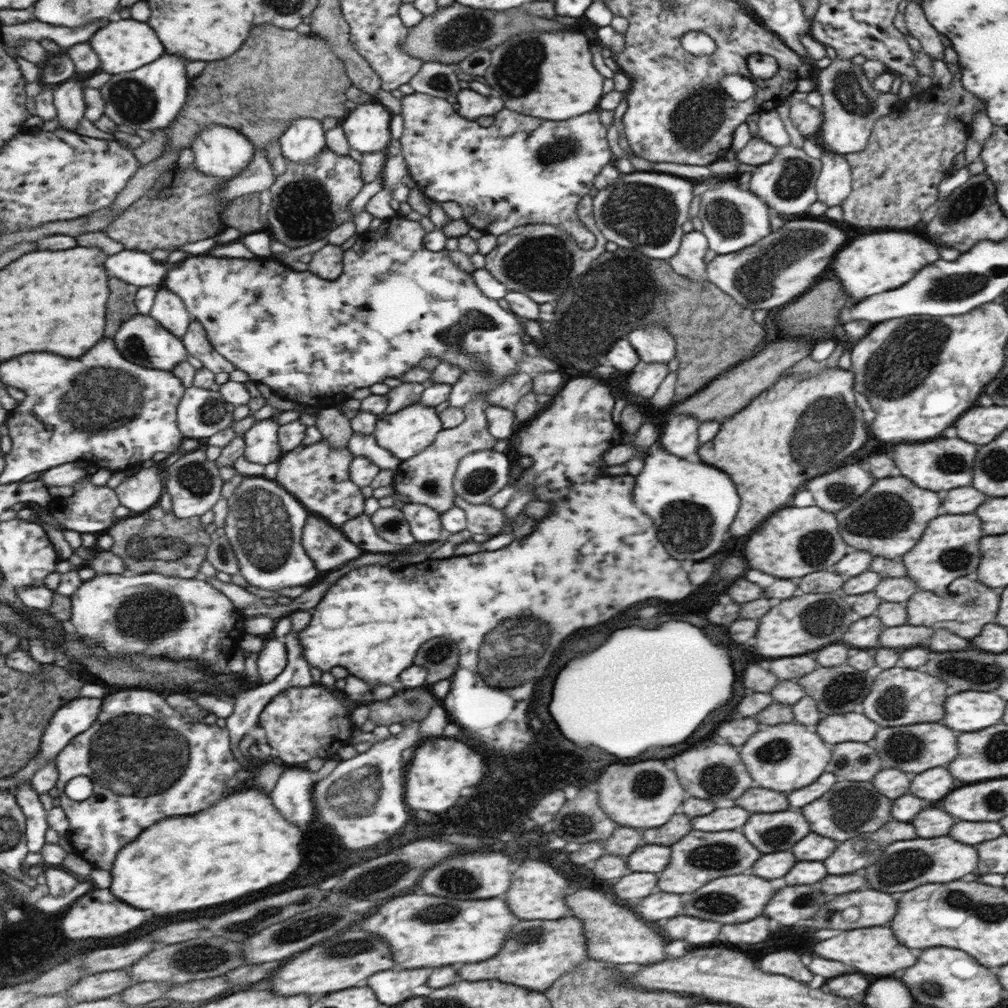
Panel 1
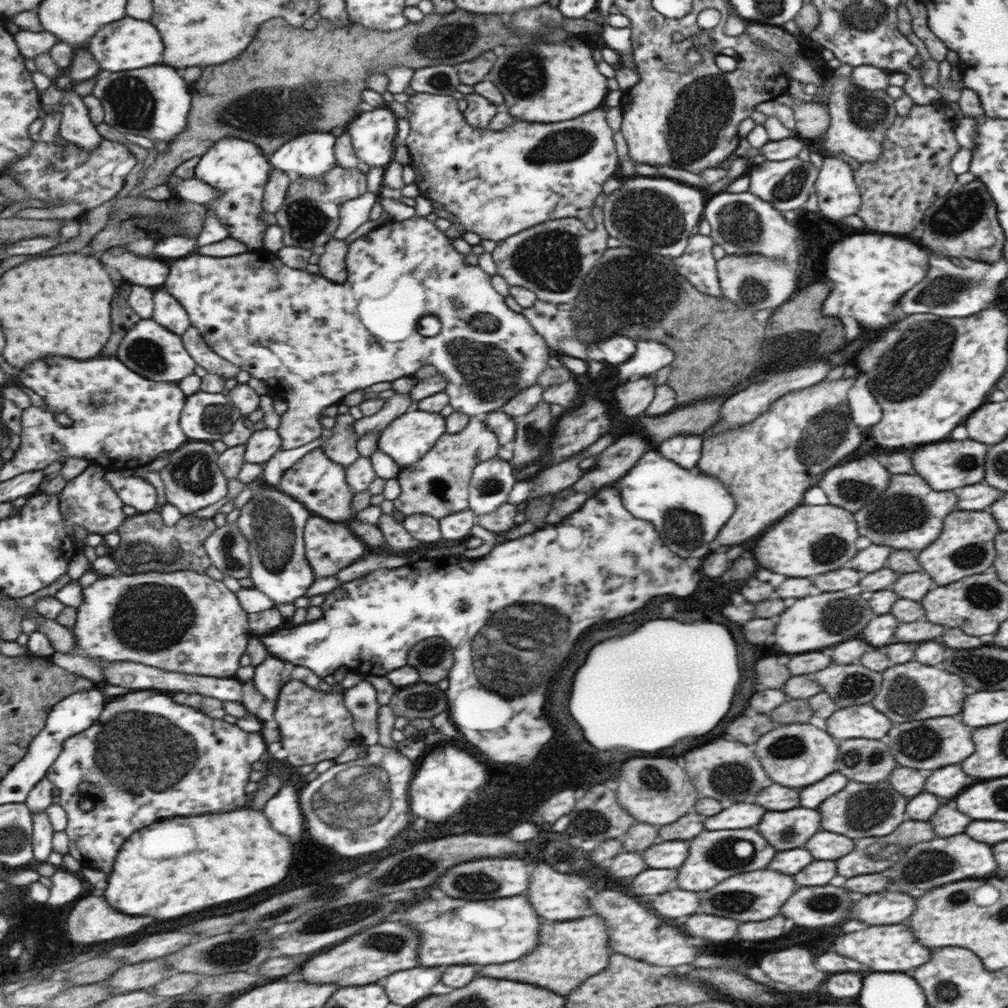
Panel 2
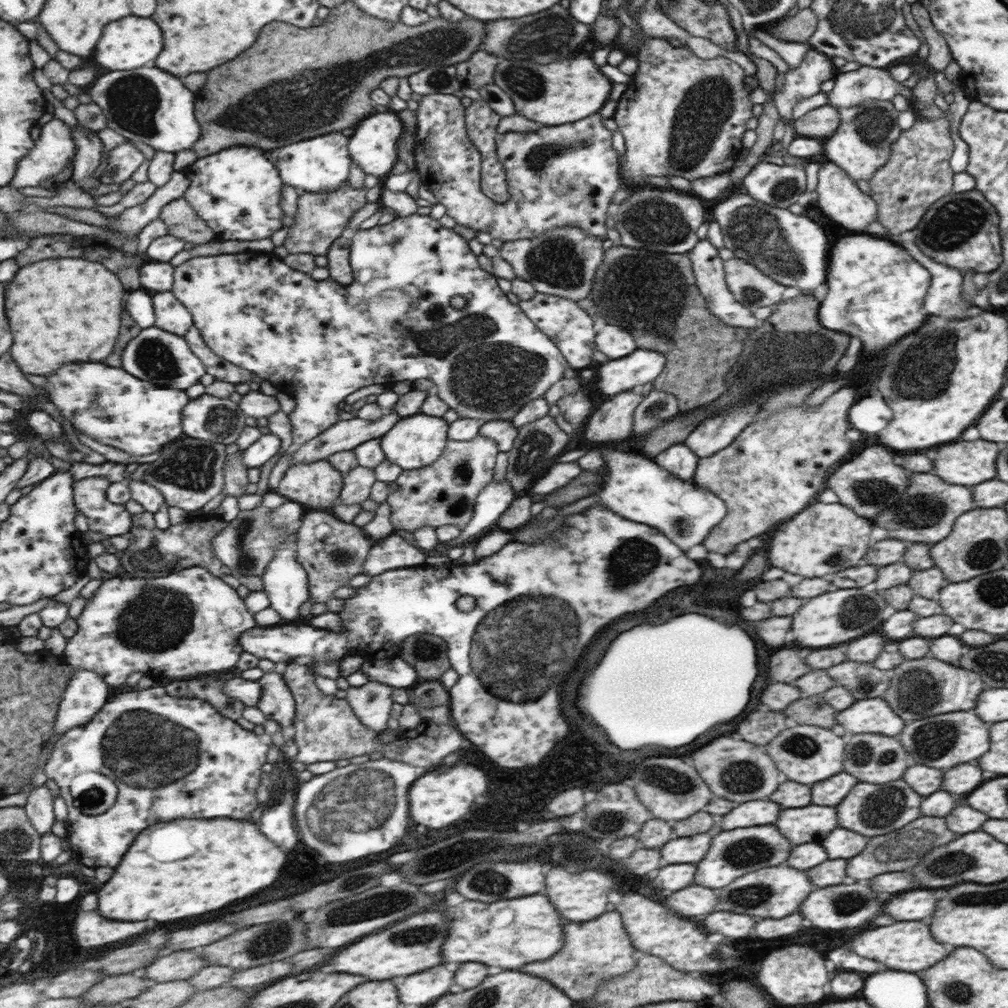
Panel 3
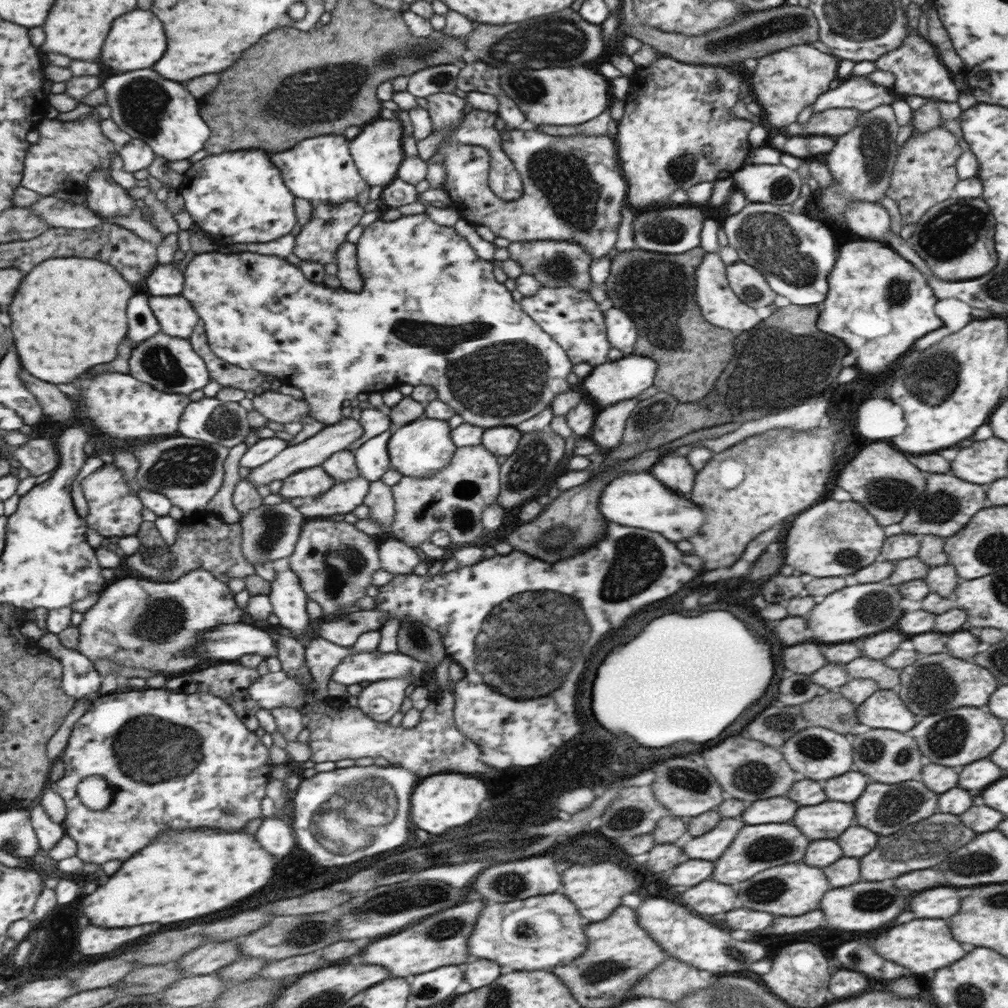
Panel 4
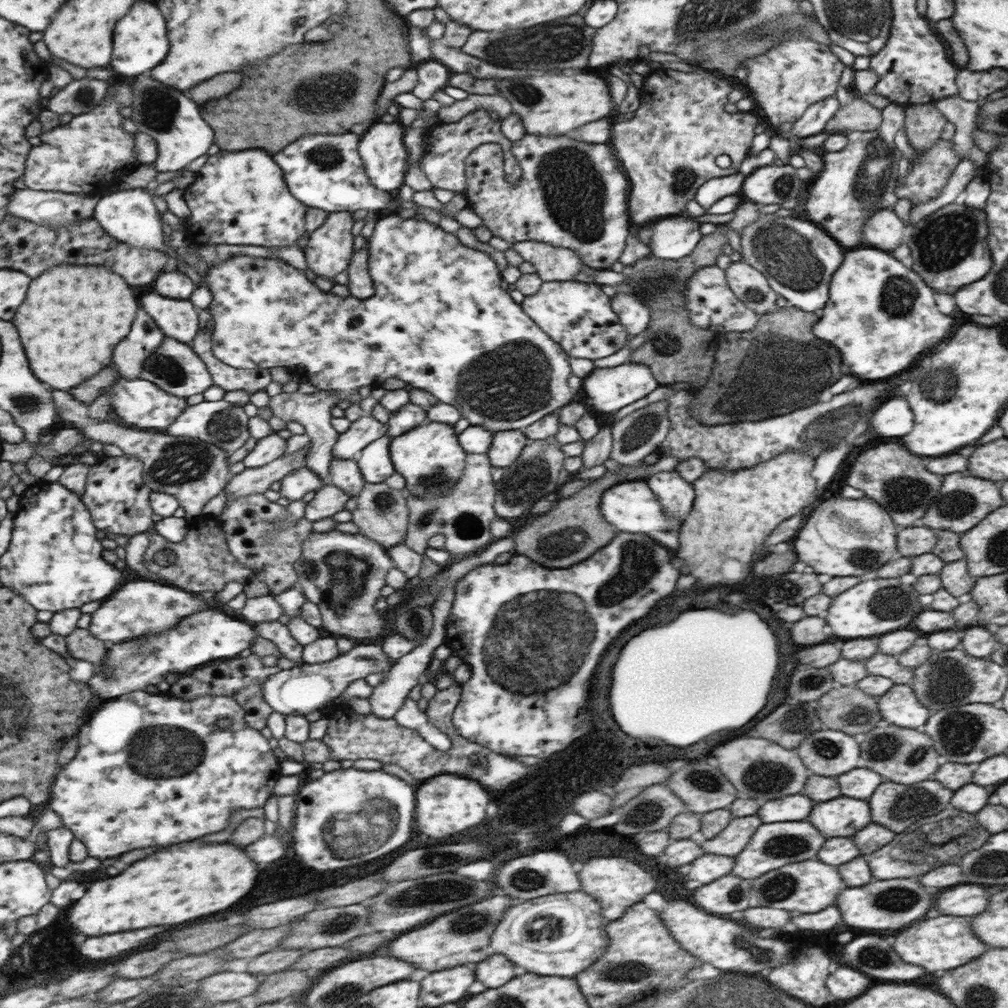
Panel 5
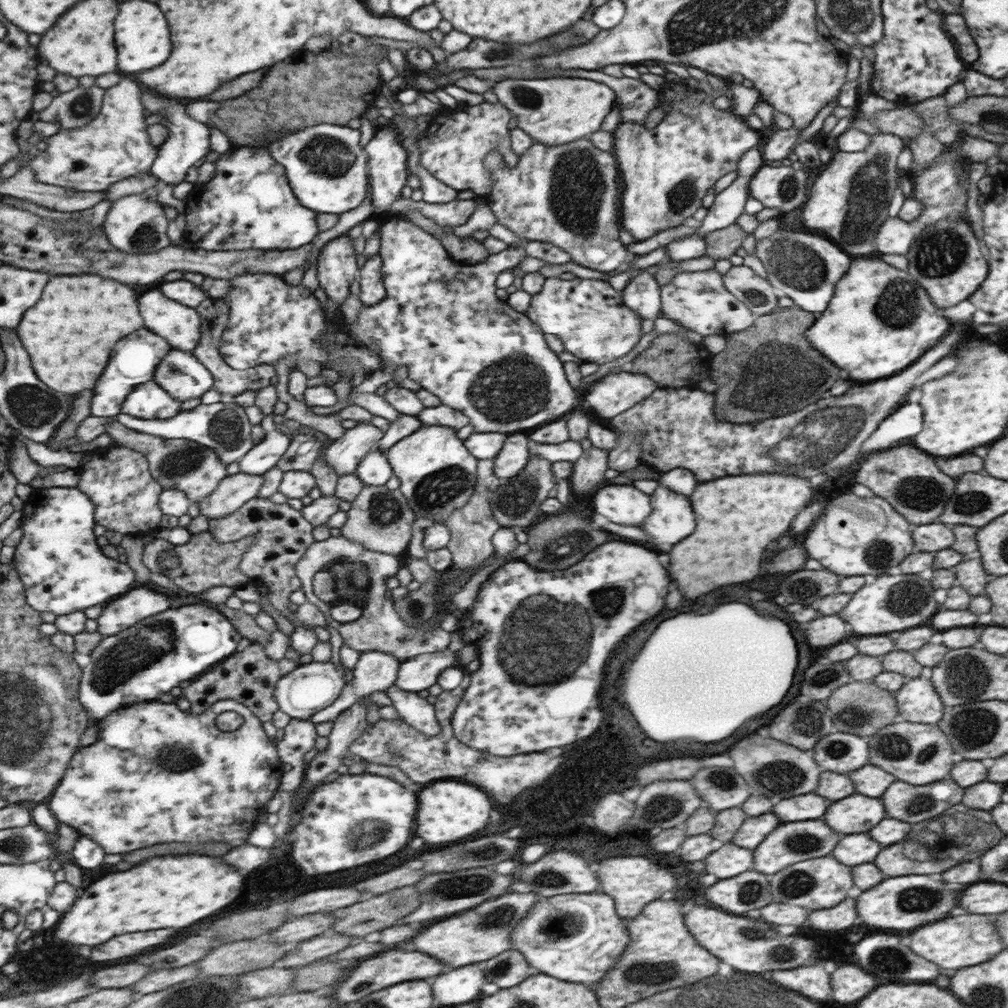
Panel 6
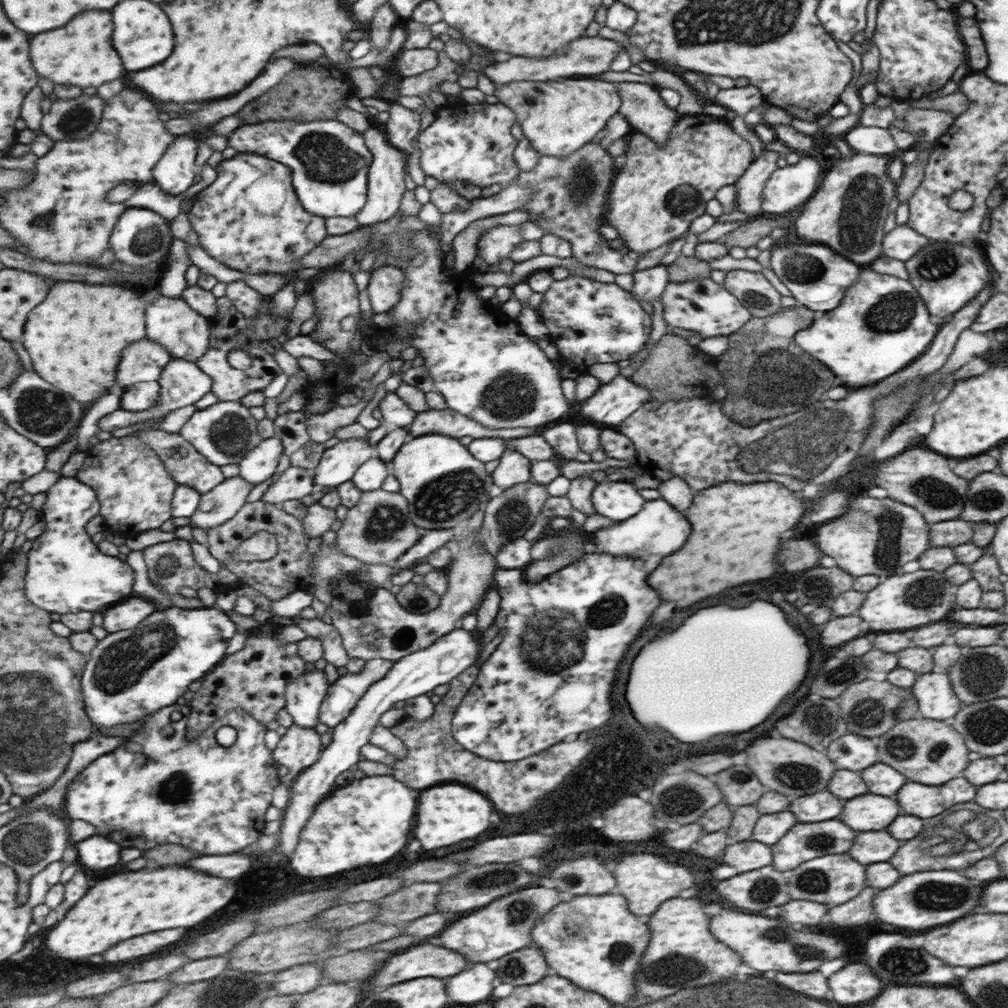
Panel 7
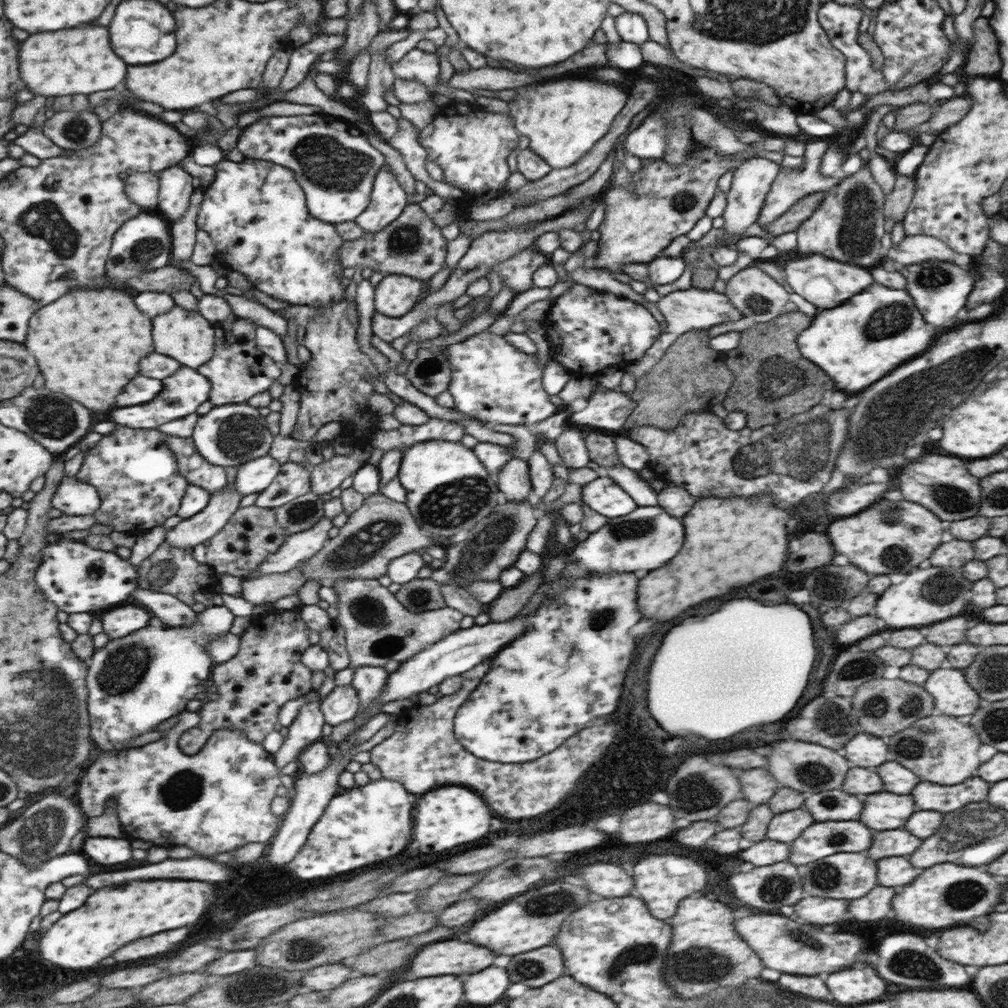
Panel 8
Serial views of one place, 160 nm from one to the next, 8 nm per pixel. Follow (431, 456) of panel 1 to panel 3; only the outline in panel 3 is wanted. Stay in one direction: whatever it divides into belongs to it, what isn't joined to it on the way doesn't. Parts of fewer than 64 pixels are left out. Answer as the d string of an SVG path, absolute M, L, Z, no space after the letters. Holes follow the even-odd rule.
M479 434L468 441L448 441L443 454L435 462L417 470L403 471L396 480L398 488L390 494L388 504L391 506L391 522L396 530L414 532L421 526L457 526L463 530L473 516L474 502L479 494L489 484L493 474L493 462L495 462L495 441L492 438Z

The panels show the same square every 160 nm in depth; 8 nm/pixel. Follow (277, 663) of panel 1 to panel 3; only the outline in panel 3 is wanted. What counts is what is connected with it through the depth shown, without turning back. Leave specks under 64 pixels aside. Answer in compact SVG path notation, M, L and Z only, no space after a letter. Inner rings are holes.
M281 667L265 673L258 681L263 687L258 707L269 720L282 726L291 726L295 720L295 698L287 686Z

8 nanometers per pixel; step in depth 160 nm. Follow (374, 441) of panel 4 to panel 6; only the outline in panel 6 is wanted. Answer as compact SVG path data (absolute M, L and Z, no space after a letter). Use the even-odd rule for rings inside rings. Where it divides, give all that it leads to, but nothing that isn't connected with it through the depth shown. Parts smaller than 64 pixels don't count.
M375 447L358 464L356 473L359 478L371 486L386 485L391 478L396 476L388 459L388 453Z

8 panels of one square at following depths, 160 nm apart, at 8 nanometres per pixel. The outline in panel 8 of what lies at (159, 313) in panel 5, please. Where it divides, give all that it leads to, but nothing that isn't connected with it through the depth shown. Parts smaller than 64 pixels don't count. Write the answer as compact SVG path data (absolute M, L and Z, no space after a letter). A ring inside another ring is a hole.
M175 305L169 312L153 318L153 324L155 324L155 348L158 353L171 356L181 364L194 369L205 365L214 357L217 330L214 323L207 320L199 311Z

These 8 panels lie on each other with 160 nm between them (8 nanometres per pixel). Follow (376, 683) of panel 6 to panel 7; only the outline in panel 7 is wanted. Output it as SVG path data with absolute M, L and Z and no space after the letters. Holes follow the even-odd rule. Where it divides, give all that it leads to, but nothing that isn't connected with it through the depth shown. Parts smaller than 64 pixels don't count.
M373 659L367 661L360 673L349 673L339 677L329 687L327 698L320 710L320 722L332 730L348 716L372 684L385 678L393 668L394 661Z

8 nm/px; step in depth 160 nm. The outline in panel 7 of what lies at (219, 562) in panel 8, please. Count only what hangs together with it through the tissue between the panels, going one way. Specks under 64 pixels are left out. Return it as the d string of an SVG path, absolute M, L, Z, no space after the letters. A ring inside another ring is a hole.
M248 502L244 508L229 520L226 524L215 526L207 531L208 547L213 557L221 565L228 563L228 567L239 577L244 584L257 588L258 592L271 601L278 601L299 589L307 589L312 582L309 574L309 562L312 554L309 554L310 536L305 532L304 522L294 514L285 512L280 505L259 502ZM261 531L270 532L278 540L277 555L270 560L247 562L233 562L230 555L235 554L235 549L248 538Z

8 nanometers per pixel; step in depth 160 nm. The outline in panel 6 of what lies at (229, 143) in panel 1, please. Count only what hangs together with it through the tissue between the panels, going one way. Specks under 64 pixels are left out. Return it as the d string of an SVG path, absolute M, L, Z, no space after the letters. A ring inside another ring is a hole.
M232 147L215 162L216 174L187 198L186 240L196 249L298 249L319 234L318 212L302 205L290 185L285 166L269 150Z

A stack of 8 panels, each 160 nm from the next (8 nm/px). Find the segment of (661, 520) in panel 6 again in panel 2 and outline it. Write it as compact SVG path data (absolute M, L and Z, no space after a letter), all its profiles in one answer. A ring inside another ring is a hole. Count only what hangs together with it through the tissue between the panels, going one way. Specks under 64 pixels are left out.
M676 434L662 440L654 449L684 469L693 468L701 456L702 436L694 434Z

